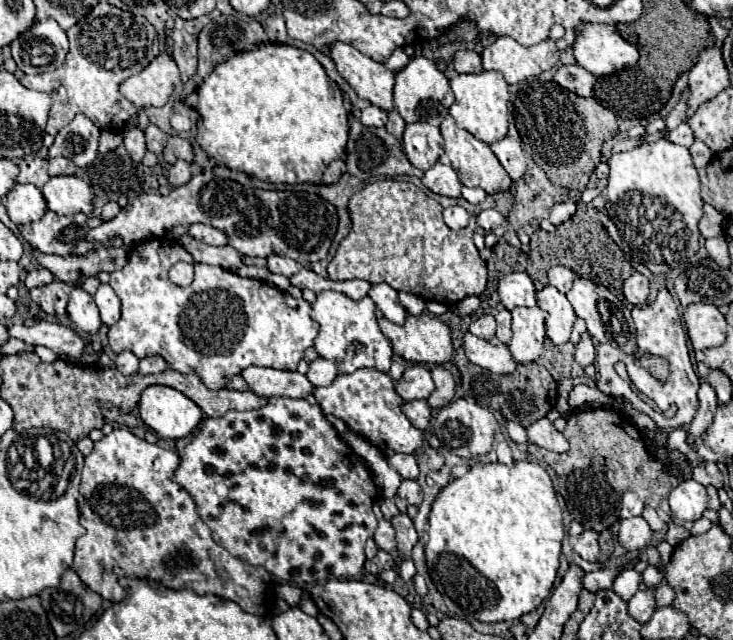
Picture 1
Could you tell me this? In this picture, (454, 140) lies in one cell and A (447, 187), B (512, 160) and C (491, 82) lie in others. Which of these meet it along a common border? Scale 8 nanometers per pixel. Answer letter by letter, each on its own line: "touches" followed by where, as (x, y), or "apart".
A: touches (453, 169)
B: touches (501, 164)
C: touches (468, 131)

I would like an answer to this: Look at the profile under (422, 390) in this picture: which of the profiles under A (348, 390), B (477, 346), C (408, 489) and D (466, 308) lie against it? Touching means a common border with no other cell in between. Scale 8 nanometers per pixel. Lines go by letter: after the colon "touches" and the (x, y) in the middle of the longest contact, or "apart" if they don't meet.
A: touches (397, 392)
B: apart
C: apart
D: apart

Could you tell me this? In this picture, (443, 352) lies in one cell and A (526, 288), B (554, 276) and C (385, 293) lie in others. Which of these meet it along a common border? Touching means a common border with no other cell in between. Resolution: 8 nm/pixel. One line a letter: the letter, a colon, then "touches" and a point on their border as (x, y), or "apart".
A: apart
B: apart
C: touches (395, 322)

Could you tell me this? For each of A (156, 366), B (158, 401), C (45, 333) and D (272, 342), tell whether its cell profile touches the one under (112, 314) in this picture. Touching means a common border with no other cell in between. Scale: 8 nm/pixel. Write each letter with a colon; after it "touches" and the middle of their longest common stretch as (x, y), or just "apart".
A: apart
B: apart
C: apart
D: touches (120, 302)

